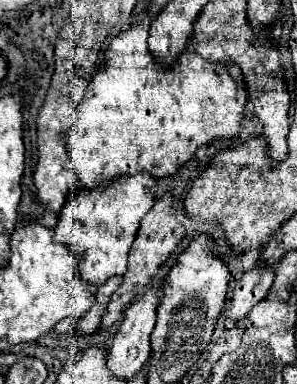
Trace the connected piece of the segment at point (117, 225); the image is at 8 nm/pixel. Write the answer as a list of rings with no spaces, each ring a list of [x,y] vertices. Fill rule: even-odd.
[[[150,173],[120,176],[111,187],[80,189],[72,194],[62,207],[62,215],[54,227],[54,241],[70,245],[76,253],[82,281],[102,285],[114,275],[126,273],[126,257],[136,237],[142,217],[150,211],[156,197],[156,179]]]

